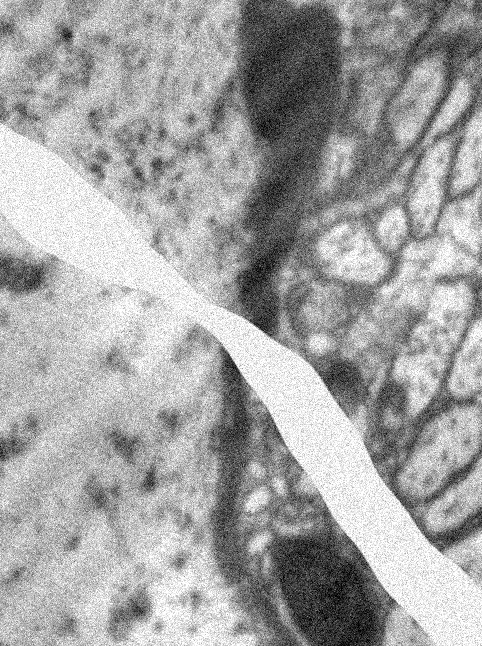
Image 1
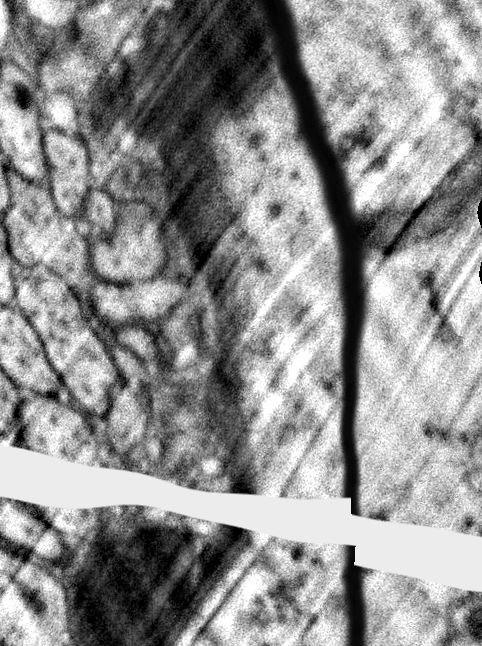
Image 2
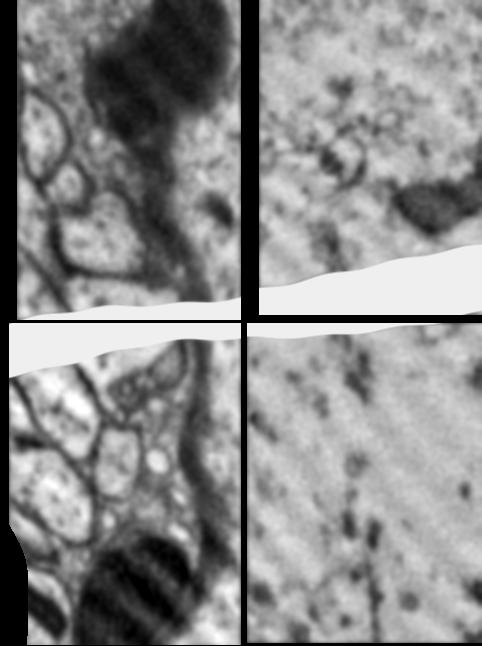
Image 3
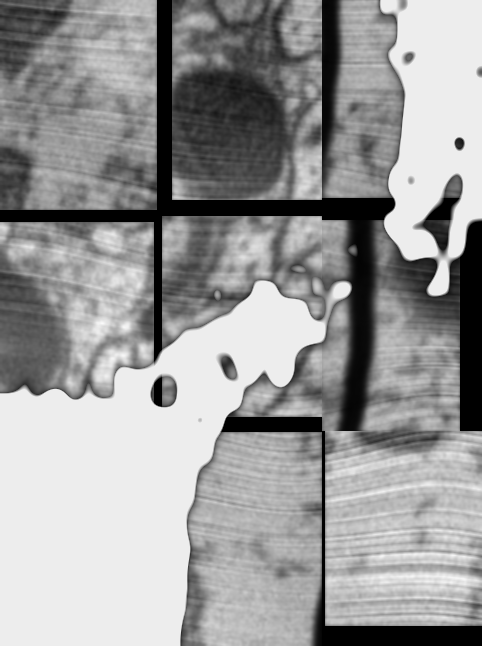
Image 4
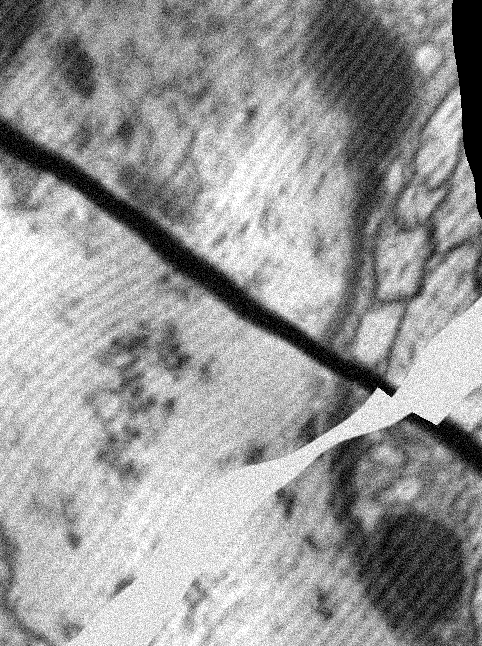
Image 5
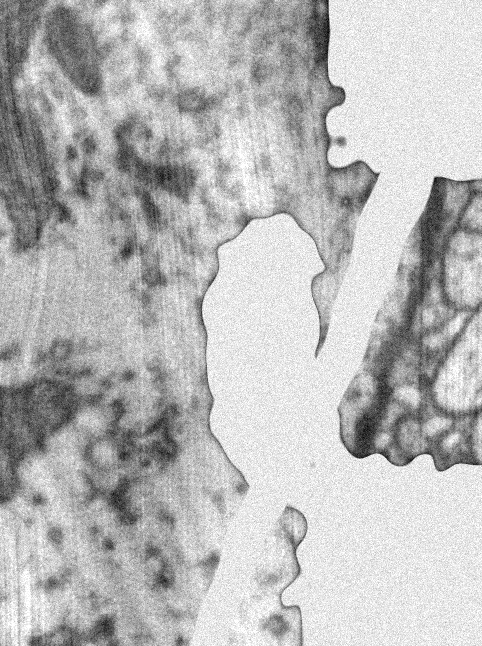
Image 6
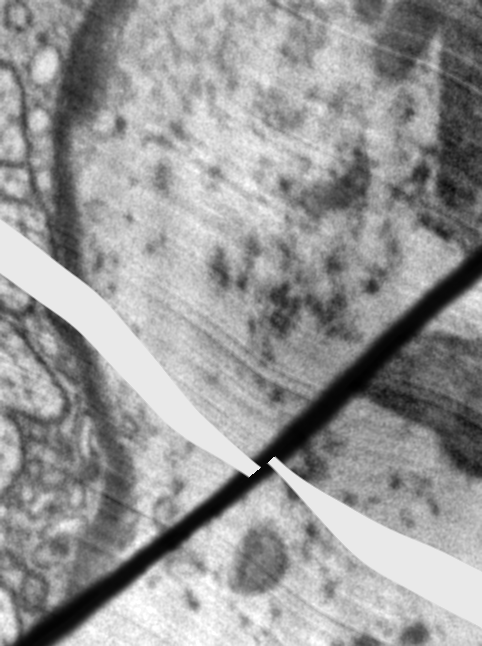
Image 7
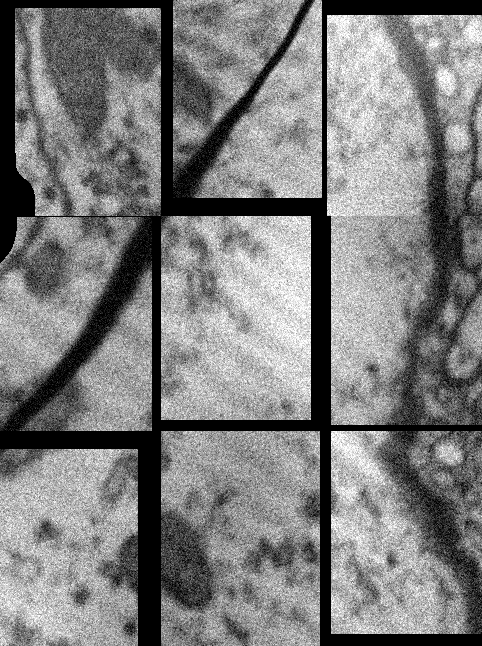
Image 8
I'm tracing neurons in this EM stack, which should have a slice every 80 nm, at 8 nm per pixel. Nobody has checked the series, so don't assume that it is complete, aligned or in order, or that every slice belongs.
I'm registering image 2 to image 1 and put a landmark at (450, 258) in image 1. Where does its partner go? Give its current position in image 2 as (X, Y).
(53, 255)

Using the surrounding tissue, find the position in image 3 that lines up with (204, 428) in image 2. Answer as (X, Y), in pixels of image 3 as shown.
(194, 467)

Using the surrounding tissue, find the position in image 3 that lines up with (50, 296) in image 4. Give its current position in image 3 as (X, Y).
(79, 42)

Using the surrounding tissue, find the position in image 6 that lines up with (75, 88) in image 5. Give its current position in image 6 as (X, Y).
(77, 78)

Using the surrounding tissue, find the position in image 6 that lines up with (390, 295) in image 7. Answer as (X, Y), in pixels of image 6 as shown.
(108, 276)

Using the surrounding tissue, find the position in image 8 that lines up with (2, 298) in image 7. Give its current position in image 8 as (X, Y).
(475, 260)

